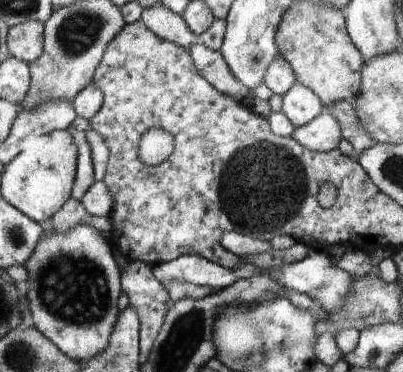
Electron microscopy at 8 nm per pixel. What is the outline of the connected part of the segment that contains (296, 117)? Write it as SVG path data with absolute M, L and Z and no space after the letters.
M295 82L295 85L282 95L282 99L282 112L295 129L311 123L325 111L319 97L299 82Z

